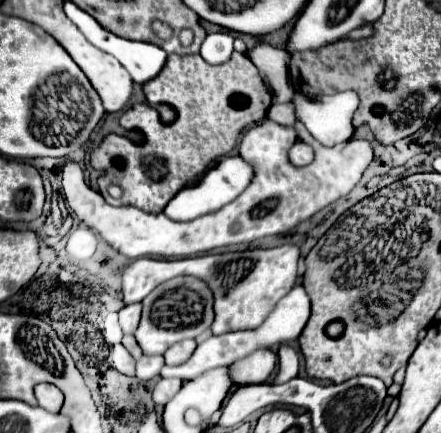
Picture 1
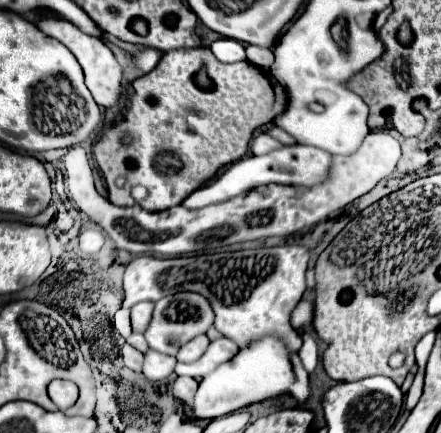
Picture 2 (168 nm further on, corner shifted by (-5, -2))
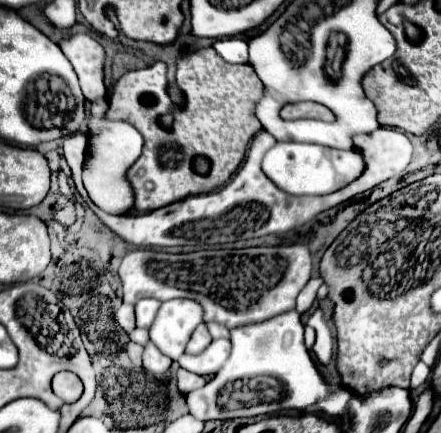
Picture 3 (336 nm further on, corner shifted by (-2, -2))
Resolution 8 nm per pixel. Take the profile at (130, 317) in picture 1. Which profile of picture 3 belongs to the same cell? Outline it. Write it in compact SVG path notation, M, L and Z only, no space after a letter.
M141 299L135 307L135 313L137 313L137 327L143 327L143 329L149 329L157 311L159 311L159 305L161 301L157 299Z

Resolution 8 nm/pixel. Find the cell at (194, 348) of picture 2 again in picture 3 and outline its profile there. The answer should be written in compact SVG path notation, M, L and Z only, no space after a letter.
M201 323L201 325L193 331L191 341L187 343L187 353L197 355L197 353L201 353L205 347L209 347L209 343L211 343L211 335L209 335L209 331L207 331L207 325Z

